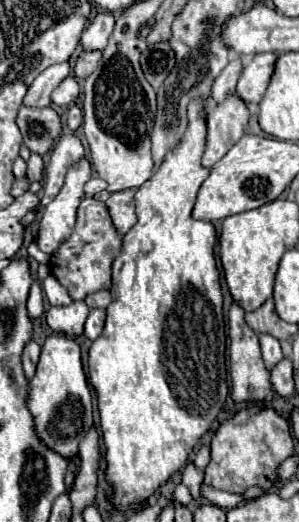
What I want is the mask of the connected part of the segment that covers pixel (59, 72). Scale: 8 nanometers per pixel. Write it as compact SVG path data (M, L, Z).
M54 64L46 68L42 74L36 76L36 80L30 84L28 94L24 96L24 106L28 108L46 108L52 104L50 94L52 90L66 78L70 76L70 64Z

